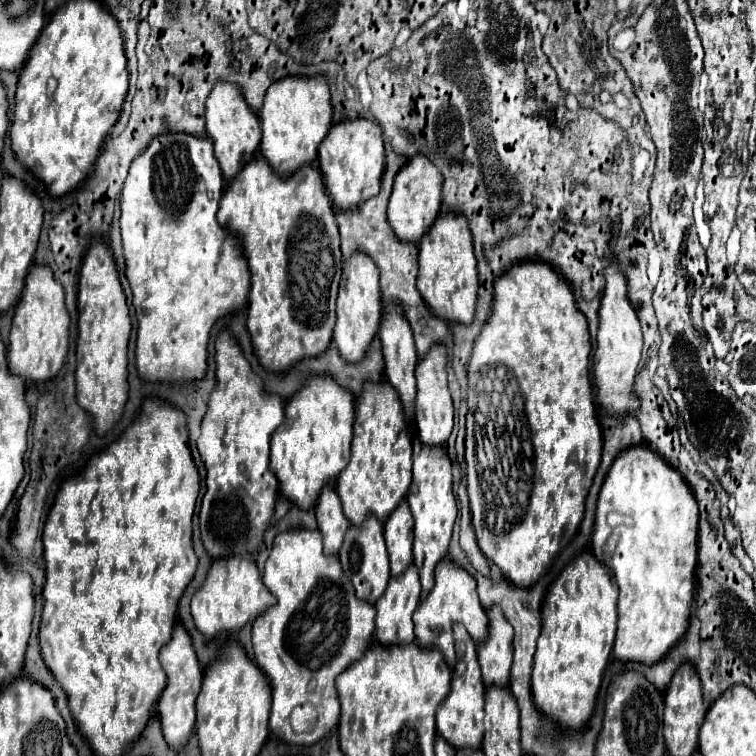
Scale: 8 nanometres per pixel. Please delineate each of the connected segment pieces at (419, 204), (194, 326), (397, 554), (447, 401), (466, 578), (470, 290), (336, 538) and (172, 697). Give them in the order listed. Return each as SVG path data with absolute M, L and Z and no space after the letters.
M415 155L405 163L405 167L395 177L393 193L389 199L389 223L397 239L407 243L419 243L419 239L429 231L433 221L441 211L441 187L443 177L439 169L423 155Z
M163 133L157 135L149 147L133 161L129 169L129 177L123 185L121 193L121 237L123 237L123 255L127 263L127 279L133 291L133 305L135 315L139 321L137 331L137 371L147 381L167 381L167 383L191 383L197 379L203 379L207 373L207 343L211 327L221 319L223 315L229 315L233 311L239 311L247 305L249 287L251 287L251 275L249 275L249 263L243 257L243 249L237 237L233 237L229 231L223 231L223 227L217 221L217 209L219 199L223 195L223 175L219 169L219 163L213 155L211 139L209 137L195 137L187 133Z
M403 499L385 521L385 541L391 559L391 575L401 575L413 563L413 515Z
M433 347L429 351L427 357L419 359L417 363L417 435L419 435L419 441L427 447L445 447L447 445L447 439L453 431L453 401L451 401L451 393L449 393L449 387L447 387L447 353L445 353L445 347Z
M445 557L437 569L435 569L435 587L429 593L429 597L419 603L415 615L413 615L413 623L415 623L415 637L417 643L425 649L439 649L445 657L445 661L455 667L455 641L453 641L453 623L461 623L465 625L465 629L469 631L471 639L475 641L475 645L479 645L481 641L487 639L487 613L481 607L481 601L477 597L477 589L475 589L475 579L459 565L455 565L449 557Z
M445 213L419 243L417 289L435 317L453 323L471 323L475 317L477 285L477 261L473 255L473 239L467 219L463 215Z
M327 485L327 489L323 489L323 493L317 501L315 513L317 513L319 531L323 535L325 555L337 555L341 545L343 545L343 537L345 537L347 529L351 527L351 523L343 515L339 495L335 493L335 489L331 485Z
M177 625L175 631L173 631L173 637L171 641L163 647L161 651L161 665L169 677L169 683L157 703L157 713L159 713L159 719L161 719L161 727L163 727L163 737L167 741L167 745L173 749L173 751L181 751L189 737L193 735L193 727L195 727L195 699L199 695L199 689L201 689L201 679L203 679L203 669L197 661L197 655L193 651L193 645L191 645L191 637L189 633Z

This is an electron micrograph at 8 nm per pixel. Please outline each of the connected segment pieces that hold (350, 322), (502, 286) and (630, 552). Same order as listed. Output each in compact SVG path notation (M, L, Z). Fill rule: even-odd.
M353 255L343 265L343 277L339 285L337 299L337 325L333 331L333 343L343 359L349 363L357 363L365 357L371 341L375 339L381 325L381 291L379 291L379 269L375 267L369 255Z
M523 261L511 267L507 273L503 273L495 281L495 299L493 299L493 311L489 321L485 323L483 331L479 333L471 361L467 365L469 373L469 413L467 413L467 437L465 437L465 463L467 463L467 491L471 501L471 515L473 515L473 529L477 533L477 543L483 551L483 555L501 569L501 573L515 583L517 587L531 587L537 583L537 579L551 567L553 557L557 551L565 545L565 541L571 541L577 533L583 511L585 511L585 499L587 491L593 483L595 471L601 463L601 447L603 447L603 427L599 423L599 413L593 397L593 387L589 381L589 353L591 353L591 341L589 341L589 329L587 319L579 311L575 295L571 291L571 285L563 279L561 273L557 273L551 265L541 261Z
M633 445L615 457L599 493L591 543L595 557L613 571L619 585L619 623L613 645L615 659L655 665L687 633L697 589L697 527L699 509L687 481L659 453L647 445Z

